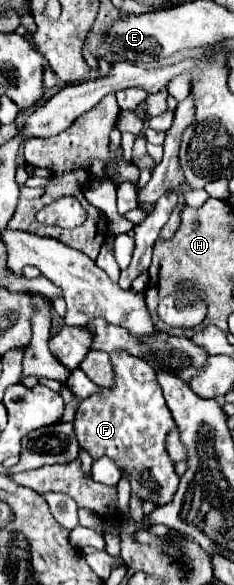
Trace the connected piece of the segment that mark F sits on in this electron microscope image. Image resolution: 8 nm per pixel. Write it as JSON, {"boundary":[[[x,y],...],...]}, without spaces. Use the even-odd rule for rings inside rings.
{"boundary":[[[116,352],[112,354],[112,364],[114,386],[100,388],[98,394],[80,400],[76,406],[74,432],[80,450],[88,452],[94,460],[102,456],[112,458],[120,472],[128,476],[132,494],[142,502],[150,500],[156,502],[156,506],[164,506],[172,502],[178,488],[178,474],[164,448],[164,438],[176,424],[168,406],[164,406],[164,394],[156,382],[156,372],[146,360]]]}

